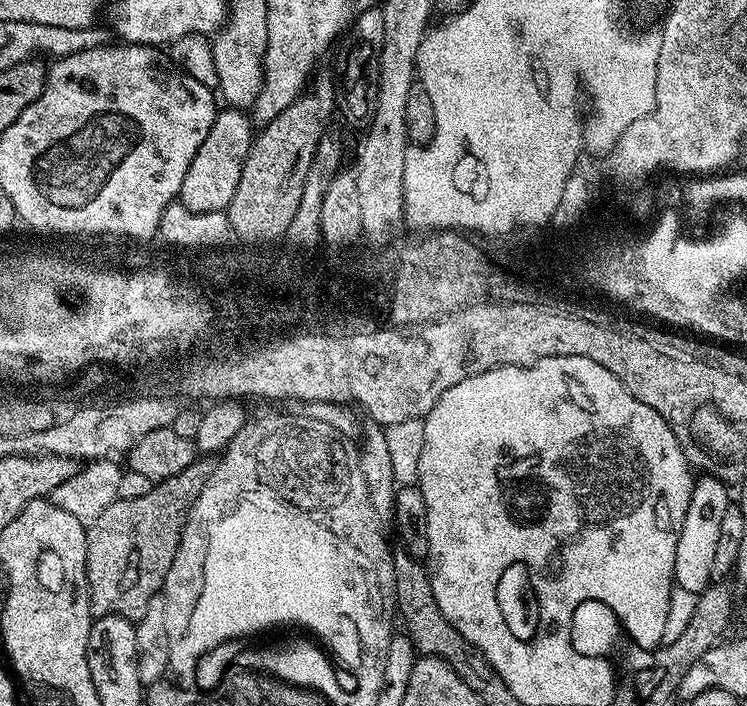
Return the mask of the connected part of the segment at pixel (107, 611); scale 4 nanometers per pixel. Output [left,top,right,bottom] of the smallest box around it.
[86,458,214,622]

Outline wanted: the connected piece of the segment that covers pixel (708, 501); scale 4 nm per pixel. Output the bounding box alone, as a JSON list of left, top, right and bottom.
[674,475,730,594]

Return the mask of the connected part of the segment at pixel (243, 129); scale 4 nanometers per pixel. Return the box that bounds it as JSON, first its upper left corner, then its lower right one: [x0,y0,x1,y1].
[179,106,254,213]

